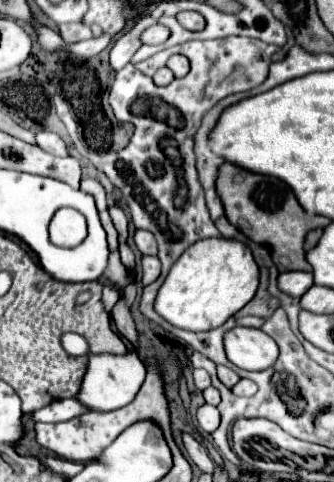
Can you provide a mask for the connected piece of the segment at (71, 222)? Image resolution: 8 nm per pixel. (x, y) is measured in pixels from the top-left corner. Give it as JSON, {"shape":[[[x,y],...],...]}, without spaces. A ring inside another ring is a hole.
{"shape":[[[60,209],[52,221],[52,241],[60,247],[76,247],[86,239],[86,219],[76,209]]]}

